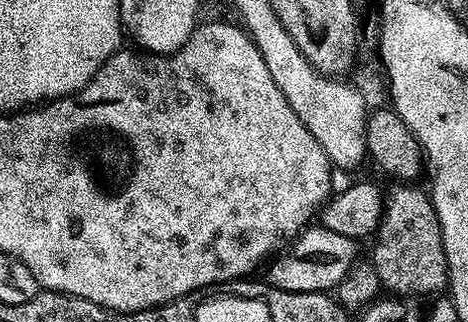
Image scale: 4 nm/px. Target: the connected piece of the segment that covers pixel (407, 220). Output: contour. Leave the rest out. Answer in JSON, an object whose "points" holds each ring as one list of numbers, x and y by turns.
{"points":[[399,182,394,186,398,187,385,192,382,220,378,223,378,230,372,239,372,244,374,243,372,262,378,274,378,280,382,282,383,288,394,297,437,296,437,291,447,290,448,276,444,257,444,241,440,233,440,221,436,217,436,209,432,205,429,194,423,188,421,191,420,188,414,187,418,185]]}

